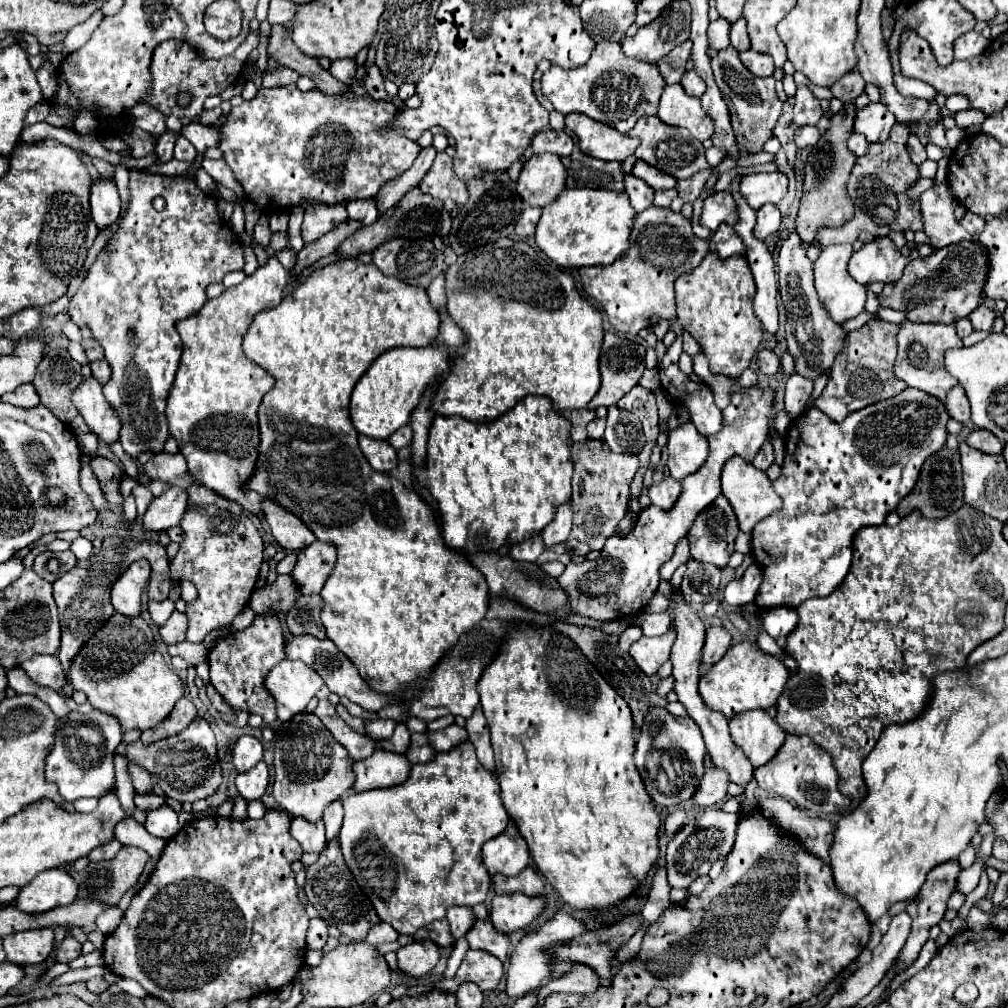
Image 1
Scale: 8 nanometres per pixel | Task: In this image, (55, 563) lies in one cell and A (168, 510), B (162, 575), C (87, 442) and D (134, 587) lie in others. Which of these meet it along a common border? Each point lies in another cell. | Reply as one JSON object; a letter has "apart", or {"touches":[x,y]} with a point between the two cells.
{"A":"apart","B":{"touches":[66,572]},"C":"apart","D":"apart"}

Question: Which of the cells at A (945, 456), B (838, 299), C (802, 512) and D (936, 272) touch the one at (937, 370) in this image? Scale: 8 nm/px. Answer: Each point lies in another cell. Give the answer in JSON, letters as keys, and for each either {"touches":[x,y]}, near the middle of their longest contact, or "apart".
{"A":"apart","B":"apart","C":{"touches":[926,393]},"D":{"touches":[929,322]}}

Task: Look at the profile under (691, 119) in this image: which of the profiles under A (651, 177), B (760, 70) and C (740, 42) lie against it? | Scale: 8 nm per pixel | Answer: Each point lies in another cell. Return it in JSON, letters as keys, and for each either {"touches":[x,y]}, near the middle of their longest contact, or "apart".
{"A":"apart","B":"apart","C":"apart"}

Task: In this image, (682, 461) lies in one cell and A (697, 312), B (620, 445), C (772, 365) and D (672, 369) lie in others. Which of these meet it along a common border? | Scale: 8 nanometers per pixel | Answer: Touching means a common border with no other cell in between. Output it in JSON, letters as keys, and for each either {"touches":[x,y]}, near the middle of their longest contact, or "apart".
{"A":"apart","B":"apart","C":"apart","D":{"touches":[697,429]}}

